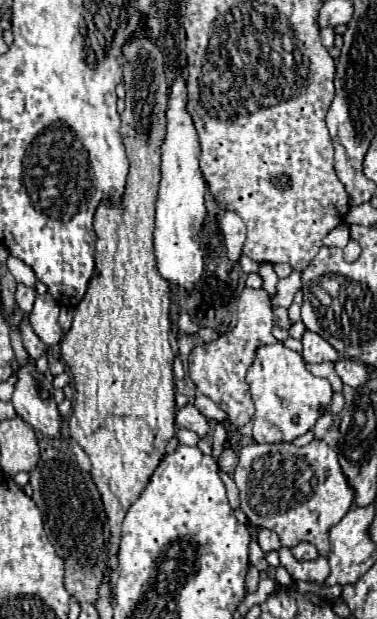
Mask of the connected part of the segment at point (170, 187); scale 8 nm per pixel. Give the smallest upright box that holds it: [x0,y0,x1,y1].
[154,78,206,294]

